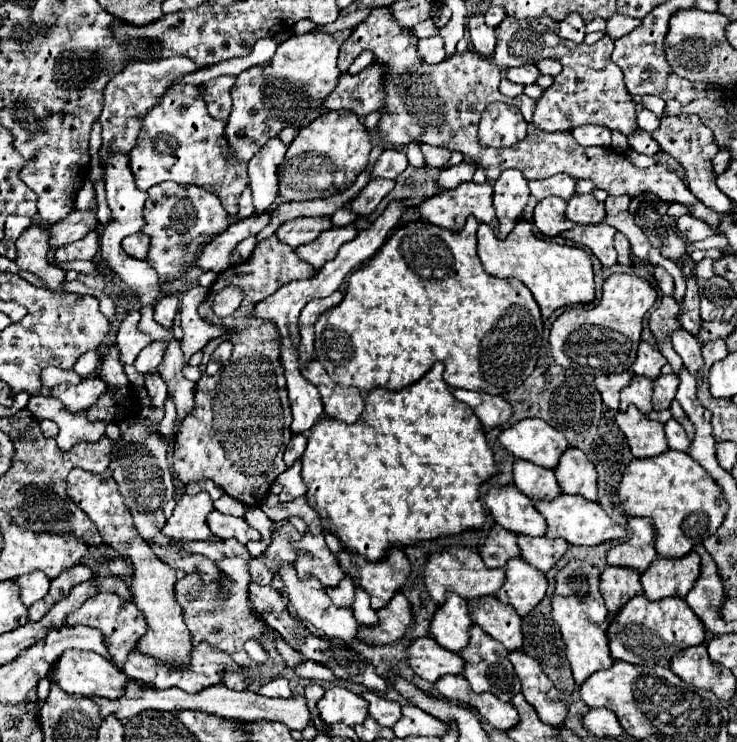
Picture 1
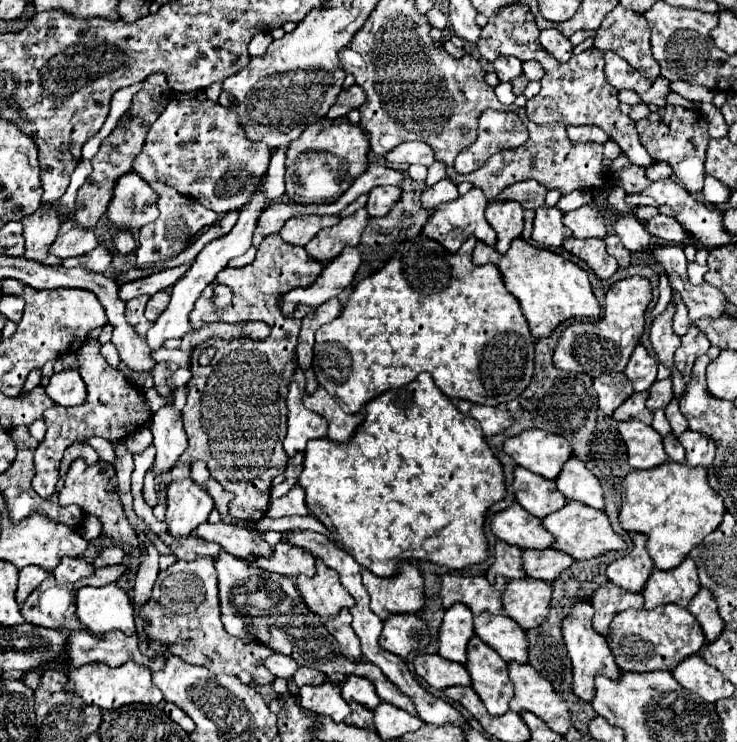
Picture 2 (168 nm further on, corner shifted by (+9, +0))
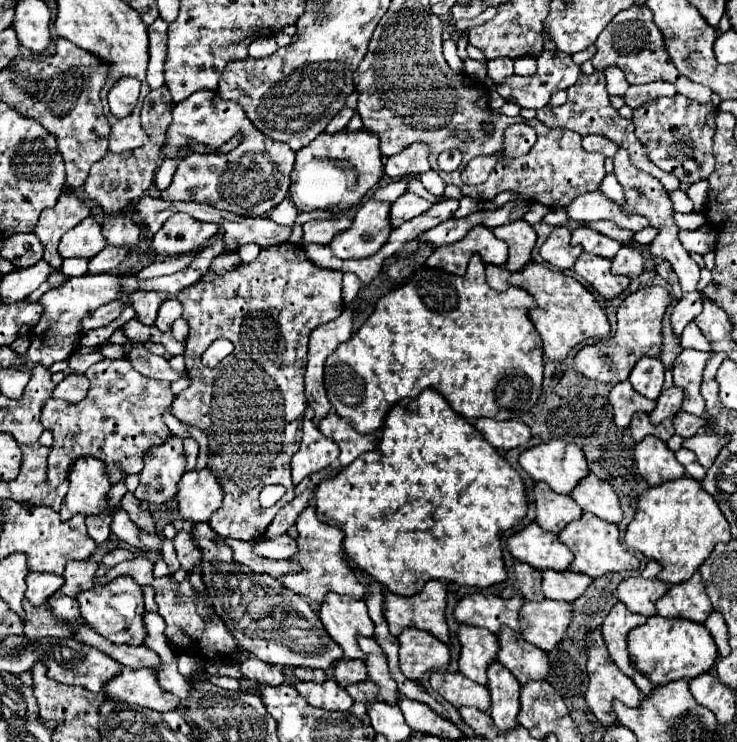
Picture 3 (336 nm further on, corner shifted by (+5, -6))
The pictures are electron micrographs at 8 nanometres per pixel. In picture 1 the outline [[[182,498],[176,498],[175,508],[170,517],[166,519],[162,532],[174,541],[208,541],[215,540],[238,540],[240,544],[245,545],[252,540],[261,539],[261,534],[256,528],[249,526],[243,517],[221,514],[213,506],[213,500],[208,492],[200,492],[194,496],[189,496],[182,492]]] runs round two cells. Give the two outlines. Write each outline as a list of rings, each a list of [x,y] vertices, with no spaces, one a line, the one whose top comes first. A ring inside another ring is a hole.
[[[204,491],[189,496],[182,492],[181,497],[176,498],[173,513],[162,527],[163,534],[174,541],[218,540],[208,527],[207,516],[215,510],[210,494]]]
[[[216,509],[207,516],[208,527],[218,541],[235,539],[240,544],[245,545],[252,540],[261,539],[261,534],[256,528],[249,526],[243,517],[221,514]]]

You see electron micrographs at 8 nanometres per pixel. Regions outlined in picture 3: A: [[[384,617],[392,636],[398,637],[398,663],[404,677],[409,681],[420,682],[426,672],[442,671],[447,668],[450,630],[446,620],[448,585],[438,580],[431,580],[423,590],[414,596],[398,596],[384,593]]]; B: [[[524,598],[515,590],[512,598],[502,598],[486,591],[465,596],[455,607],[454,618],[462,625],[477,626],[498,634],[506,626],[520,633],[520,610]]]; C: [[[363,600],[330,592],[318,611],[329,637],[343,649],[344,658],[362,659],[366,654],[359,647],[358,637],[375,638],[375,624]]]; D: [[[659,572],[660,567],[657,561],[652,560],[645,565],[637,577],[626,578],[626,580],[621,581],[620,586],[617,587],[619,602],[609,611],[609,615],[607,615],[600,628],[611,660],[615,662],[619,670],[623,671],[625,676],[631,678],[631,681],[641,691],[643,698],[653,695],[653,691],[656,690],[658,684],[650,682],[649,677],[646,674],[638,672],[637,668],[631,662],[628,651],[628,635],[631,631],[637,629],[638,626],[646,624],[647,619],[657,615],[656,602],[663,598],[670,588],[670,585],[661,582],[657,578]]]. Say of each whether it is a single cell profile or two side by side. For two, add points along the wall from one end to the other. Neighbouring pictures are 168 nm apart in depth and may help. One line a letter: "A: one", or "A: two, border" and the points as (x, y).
A: two, border (397, 636), (408, 627), (416, 627), (432, 633), (448, 646)
B: one
C: one
D: two, border (619, 602), (624, 603), (632, 611), (640, 613), (647, 618)

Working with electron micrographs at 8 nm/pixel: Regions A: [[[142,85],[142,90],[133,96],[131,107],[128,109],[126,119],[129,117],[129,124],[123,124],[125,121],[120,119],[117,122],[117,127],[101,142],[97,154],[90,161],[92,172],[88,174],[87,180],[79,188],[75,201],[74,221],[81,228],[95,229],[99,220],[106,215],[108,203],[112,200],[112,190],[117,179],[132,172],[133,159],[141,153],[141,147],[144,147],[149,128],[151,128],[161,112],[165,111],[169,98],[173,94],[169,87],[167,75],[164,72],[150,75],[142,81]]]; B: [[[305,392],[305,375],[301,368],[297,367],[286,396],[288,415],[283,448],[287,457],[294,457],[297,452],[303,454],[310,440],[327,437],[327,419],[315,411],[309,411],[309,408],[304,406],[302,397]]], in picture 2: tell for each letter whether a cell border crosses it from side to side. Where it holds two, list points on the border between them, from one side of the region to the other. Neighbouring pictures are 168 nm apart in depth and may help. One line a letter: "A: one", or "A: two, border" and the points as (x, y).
A: one
B: one

